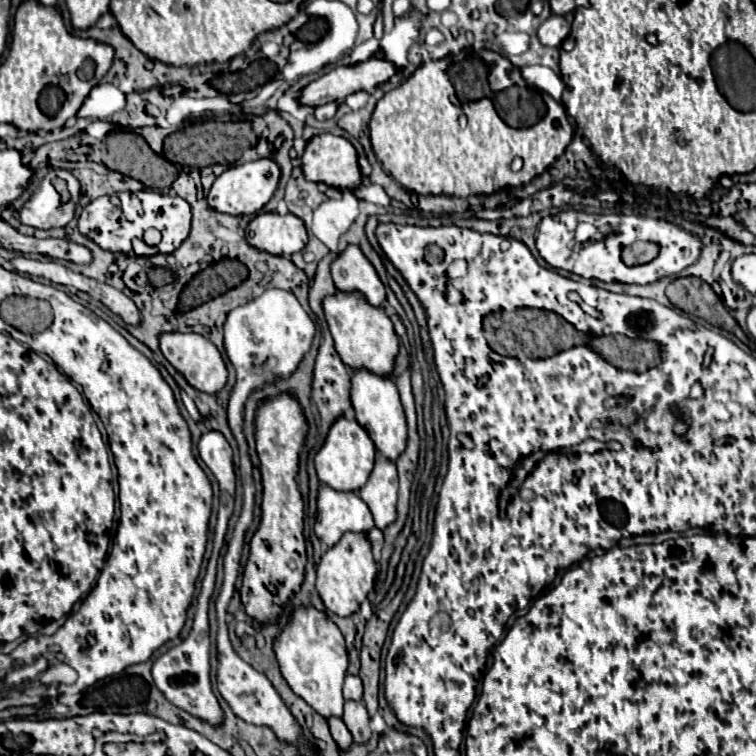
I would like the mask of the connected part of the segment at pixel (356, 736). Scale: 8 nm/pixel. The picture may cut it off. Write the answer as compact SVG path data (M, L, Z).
M353 700L345 702L343 722L347 724L347 728L349 728L355 744L365 744L371 738L367 708L365 708L365 704L361 700L359 702L353 702Z

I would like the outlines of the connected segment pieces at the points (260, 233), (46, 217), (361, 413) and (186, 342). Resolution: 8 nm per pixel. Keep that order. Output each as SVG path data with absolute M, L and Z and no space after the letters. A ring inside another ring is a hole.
M263 212L247 224L247 240L257 250L275 256L291 256L305 248L307 232L303 220L295 214L281 216L275 212Z
M53 170L51 174L47 174L43 178L39 190L23 204L23 208L21 208L21 222L23 224L33 226L33 228L41 228L41 230L49 230L49 228L67 226L73 220L75 206L77 206L77 200L81 196L81 186L79 186L79 180L73 174L65 172L65 180L67 180L67 186L69 186L69 192L71 192L71 200L61 206L59 194L51 184L51 178L59 176L59 174L63 174L63 172Z
M355 370L351 372L351 402L355 408L357 422L367 430L377 452L391 462L397 460L407 446L407 422L395 382L391 378L375 376L367 370Z
M165 332L159 336L159 348L163 352L163 356L171 362L171 366L181 372L185 376L185 380L201 390L201 392L207 392L207 394L215 394L219 392L225 382L227 382L227 368L225 368L225 362L219 354L219 350L215 348L215 344L211 340L207 340L205 336L201 334L195 334L195 332Z

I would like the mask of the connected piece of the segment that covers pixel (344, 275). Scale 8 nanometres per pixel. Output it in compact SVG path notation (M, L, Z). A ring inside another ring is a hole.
M347 246L347 250L339 254L331 266L331 274L341 292L361 292L363 298L375 308L385 304L385 286L357 246Z

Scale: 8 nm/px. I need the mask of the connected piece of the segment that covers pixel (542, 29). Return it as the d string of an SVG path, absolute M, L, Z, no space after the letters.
M551 14L551 16L539 26L537 38L539 38L539 42L541 42L543 46L557 48L557 46L569 36L569 30L571 30L571 26L565 22L563 16Z

